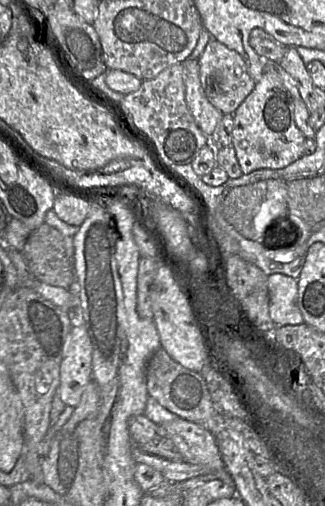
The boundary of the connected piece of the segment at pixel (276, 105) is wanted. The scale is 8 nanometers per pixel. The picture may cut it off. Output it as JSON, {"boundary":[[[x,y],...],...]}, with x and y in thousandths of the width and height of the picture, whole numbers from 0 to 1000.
{"boundary":[[[812,142],[803,156],[785,164],[782,178],[717,225],[720,253],[711,287],[723,294],[726,310],[748,344],[766,344],[809,332],[865,334],[935,308],[942,271],[911,249],[902,196],[852,148]]]}

